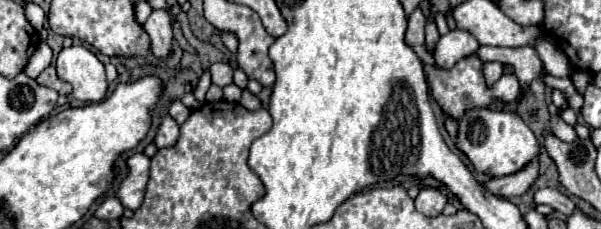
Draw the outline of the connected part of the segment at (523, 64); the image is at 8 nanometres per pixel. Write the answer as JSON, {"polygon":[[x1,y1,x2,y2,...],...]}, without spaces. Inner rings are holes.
{"polygon":[[480,47,478,49,480,61,500,61,514,65,514,75,520,81,524,93,530,93,530,83,538,77,542,69,542,61,536,55,534,47,518,47,518,49,504,49,504,47]]}

